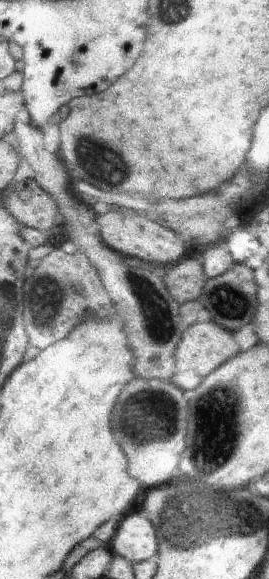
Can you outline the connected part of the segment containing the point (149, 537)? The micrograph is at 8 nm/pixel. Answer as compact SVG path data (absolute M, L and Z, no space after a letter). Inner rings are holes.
M128 514L112 540L112 550L132 562L142 562L158 552L158 540L150 519Z

